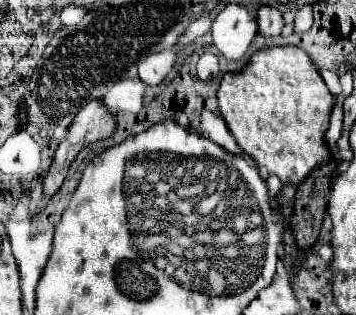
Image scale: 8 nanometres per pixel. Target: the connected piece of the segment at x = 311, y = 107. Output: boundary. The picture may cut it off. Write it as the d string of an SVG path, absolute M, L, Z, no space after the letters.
M272 46L252 54L250 62L240 72L226 72L218 88L218 108L226 120L238 146L258 164L266 166L270 174L276 174L282 184L302 182L318 162L330 158L330 150L324 144L324 134L328 130L330 112L334 96L320 78L310 56L298 46Z

